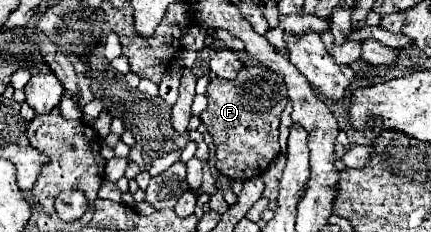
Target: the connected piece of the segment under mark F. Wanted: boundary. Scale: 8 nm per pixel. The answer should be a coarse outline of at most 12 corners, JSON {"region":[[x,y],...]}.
{"region":[[213,76],[201,122],[217,170],[261,176],[279,154],[283,78]]}

